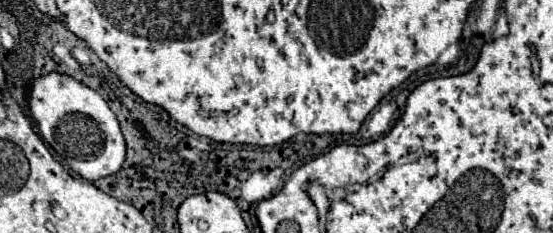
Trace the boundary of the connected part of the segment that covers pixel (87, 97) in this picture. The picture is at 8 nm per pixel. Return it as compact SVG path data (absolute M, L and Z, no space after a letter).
M49 72L33 82L27 104L41 138L53 146L81 178L93 182L119 172L125 162L125 140L115 114L95 90L83 86L69 74Z

